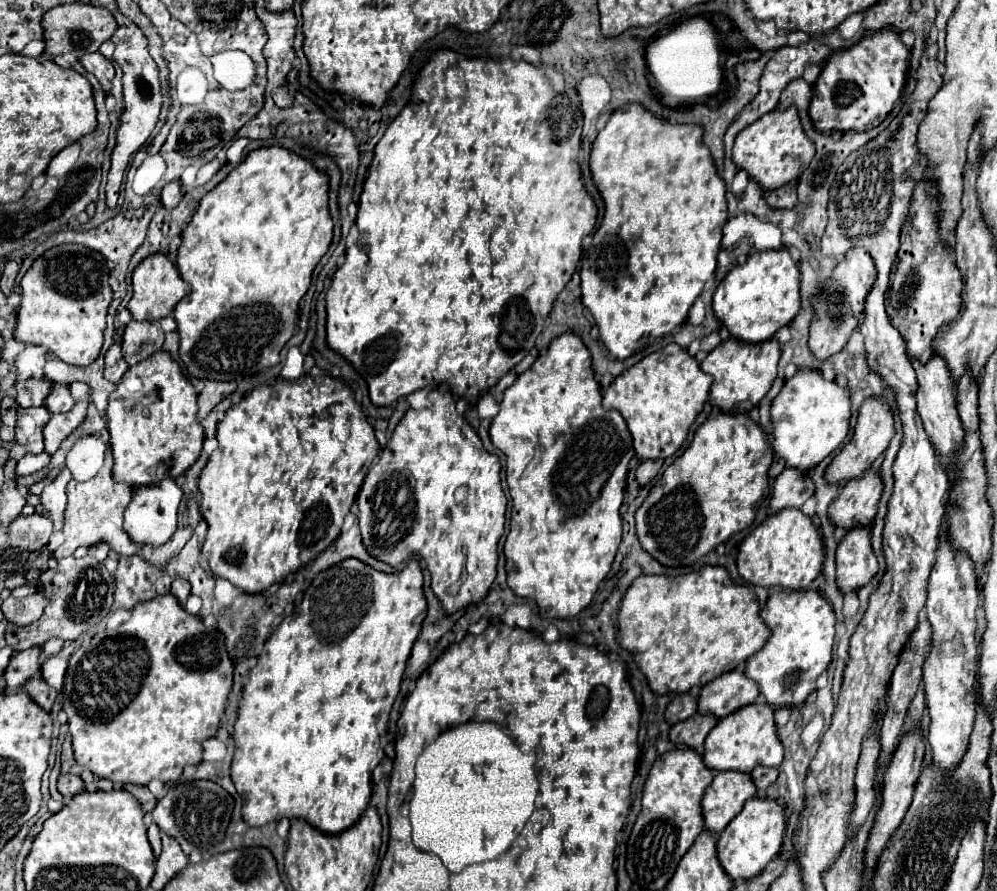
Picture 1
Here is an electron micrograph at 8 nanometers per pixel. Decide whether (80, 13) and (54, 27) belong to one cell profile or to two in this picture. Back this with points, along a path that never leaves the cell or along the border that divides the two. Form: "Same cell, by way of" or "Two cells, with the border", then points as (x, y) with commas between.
Same cell, by way of (65, 23)

